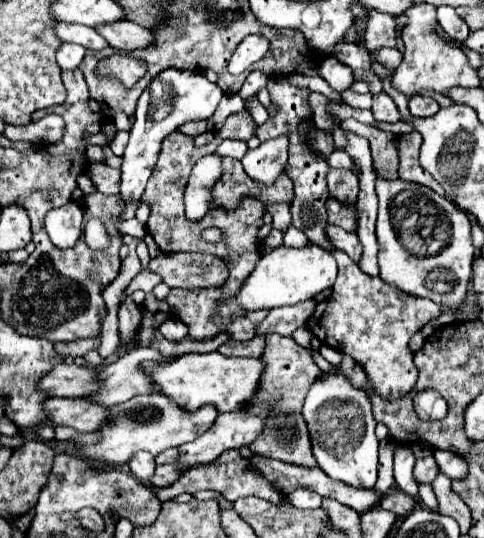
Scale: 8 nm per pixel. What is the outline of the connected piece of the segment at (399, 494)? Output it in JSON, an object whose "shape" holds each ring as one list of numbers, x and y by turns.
{"shape":[[388,490,386,494,384,494,384,498,382,498,382,502,380,502,380,508,384,508,384,510,390,510,390,512,394,512,396,516,406,516,412,508,414,508,414,498,412,496,408,496,408,494,404,494,402,490]]}

